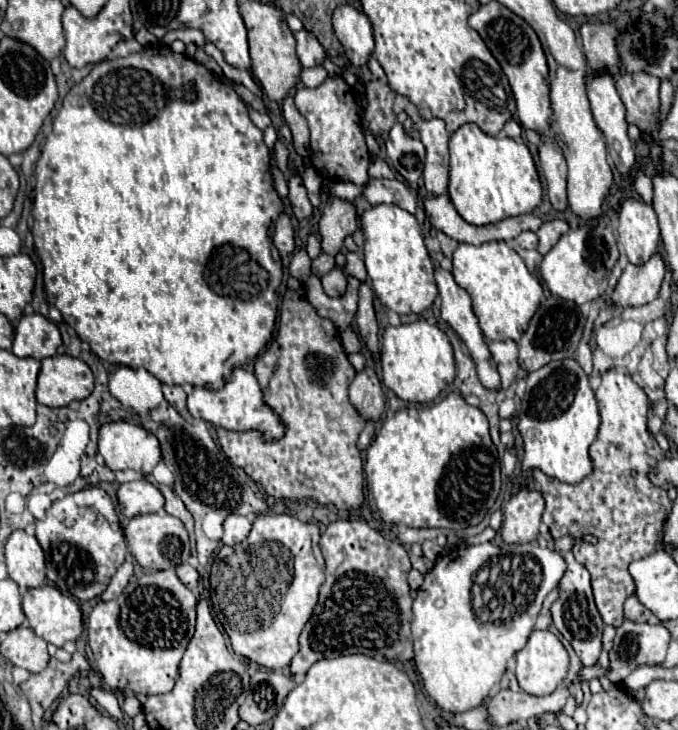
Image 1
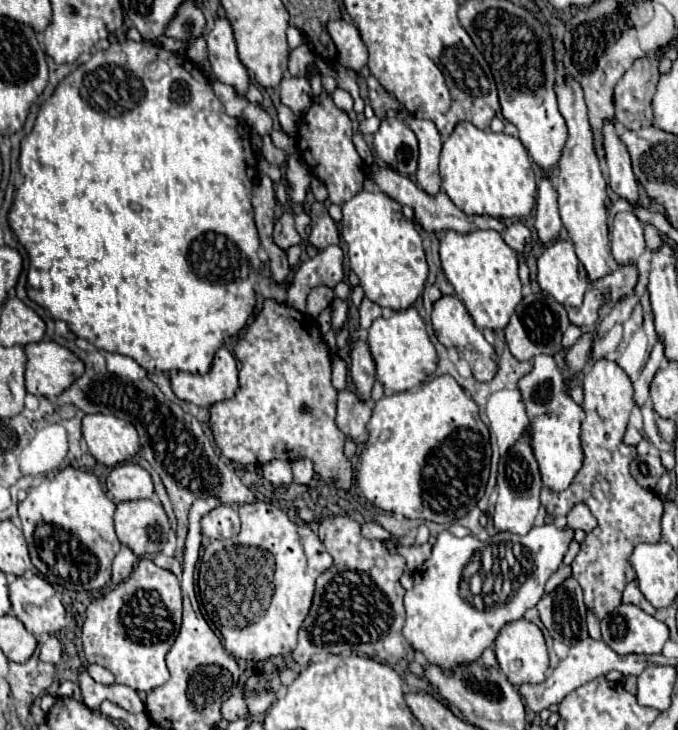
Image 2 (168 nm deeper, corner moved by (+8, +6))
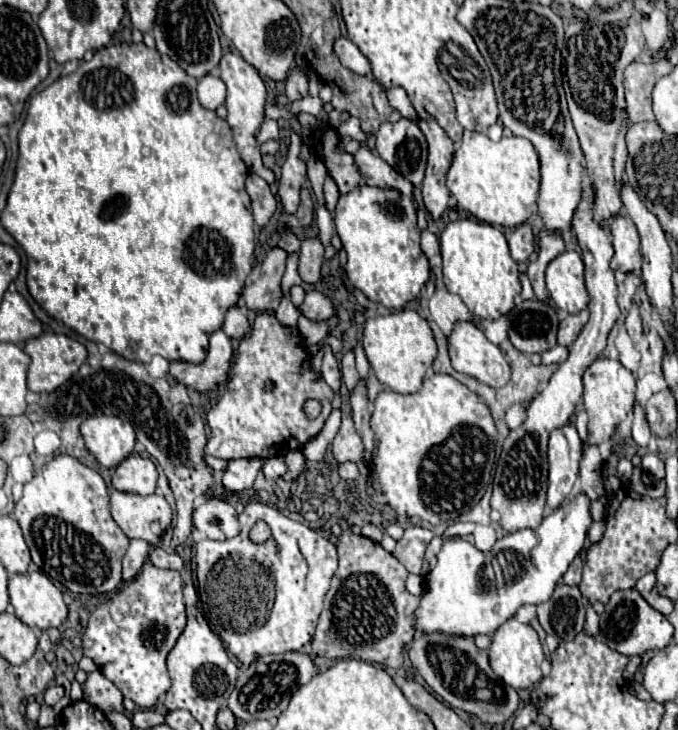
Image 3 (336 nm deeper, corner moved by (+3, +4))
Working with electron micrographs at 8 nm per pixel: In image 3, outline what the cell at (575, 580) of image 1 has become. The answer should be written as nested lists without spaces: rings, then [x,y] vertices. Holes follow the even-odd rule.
[[[559,583],[547,603],[537,605],[541,627],[561,641],[573,641],[585,625],[585,605],[579,587]]]

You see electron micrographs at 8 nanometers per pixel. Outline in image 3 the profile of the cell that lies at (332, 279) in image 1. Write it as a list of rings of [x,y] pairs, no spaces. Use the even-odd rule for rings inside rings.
[[[309,291],[301,305],[301,313],[311,321],[325,321],[335,313],[335,309],[327,295],[323,295],[321,291]]]

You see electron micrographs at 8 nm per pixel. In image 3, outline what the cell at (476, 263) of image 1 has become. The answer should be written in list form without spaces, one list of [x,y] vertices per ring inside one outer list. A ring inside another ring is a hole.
[[[457,219],[443,229],[439,241],[441,241],[441,255],[443,255],[443,281],[451,293],[463,299],[463,303],[473,315],[493,321],[507,315],[515,307],[515,297],[521,293],[517,261],[511,257],[505,235],[497,227],[489,223],[471,221],[471,219]]]

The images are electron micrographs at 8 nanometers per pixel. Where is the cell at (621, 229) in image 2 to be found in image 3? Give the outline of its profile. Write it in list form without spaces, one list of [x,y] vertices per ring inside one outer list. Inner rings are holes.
[[[615,217],[611,225],[615,255],[611,259],[611,267],[615,271],[635,271],[641,269],[641,241],[633,219]]]

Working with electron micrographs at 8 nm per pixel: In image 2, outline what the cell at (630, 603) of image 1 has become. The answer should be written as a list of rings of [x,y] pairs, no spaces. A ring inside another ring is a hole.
[[[630,581],[630,583],[626,585],[622,601],[624,601],[624,603],[634,603],[634,605],[638,605],[638,607],[644,609],[648,615],[654,615],[654,613],[656,613],[656,609],[654,609],[654,607],[646,601],[646,597],[640,593],[640,589],[638,589],[638,581]]]

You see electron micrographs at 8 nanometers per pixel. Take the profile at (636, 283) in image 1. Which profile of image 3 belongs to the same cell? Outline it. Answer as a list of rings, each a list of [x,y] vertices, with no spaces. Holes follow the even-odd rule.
[[[583,309],[581,313],[575,313],[575,315],[567,315],[563,321],[561,321],[561,327],[559,327],[559,345],[571,345],[573,339],[577,339],[577,335],[581,333],[581,327],[585,327],[585,323],[589,321],[589,311]]]

